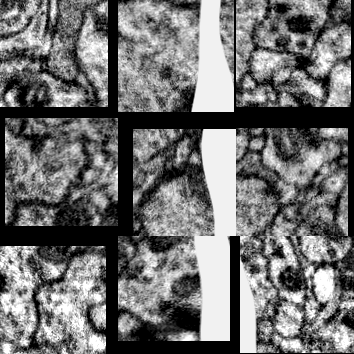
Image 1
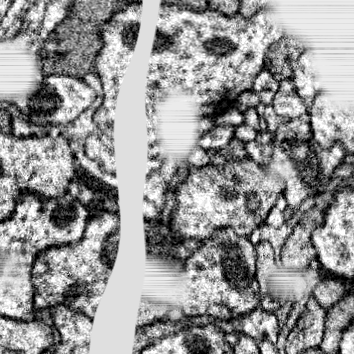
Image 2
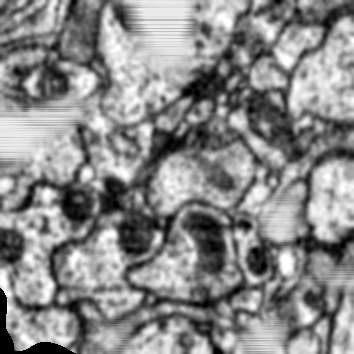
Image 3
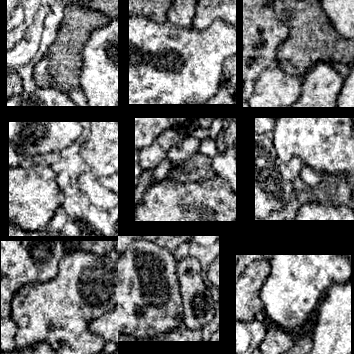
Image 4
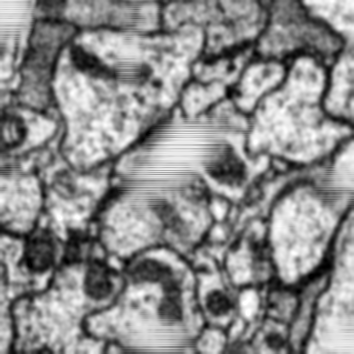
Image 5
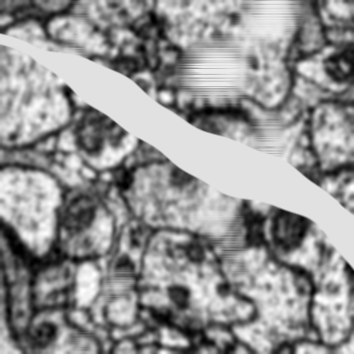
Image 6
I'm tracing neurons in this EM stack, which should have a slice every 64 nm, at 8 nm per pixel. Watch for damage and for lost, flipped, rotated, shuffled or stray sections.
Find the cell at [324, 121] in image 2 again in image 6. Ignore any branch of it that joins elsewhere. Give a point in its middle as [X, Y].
[29, 99]

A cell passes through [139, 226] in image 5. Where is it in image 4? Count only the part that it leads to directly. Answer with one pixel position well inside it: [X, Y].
[201, 212]

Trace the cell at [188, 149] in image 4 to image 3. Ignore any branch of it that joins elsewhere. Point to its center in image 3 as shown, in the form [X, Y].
[203, 109]

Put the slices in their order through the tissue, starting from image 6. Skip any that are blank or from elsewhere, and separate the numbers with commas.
6, 1, 5, 3, 4, 2

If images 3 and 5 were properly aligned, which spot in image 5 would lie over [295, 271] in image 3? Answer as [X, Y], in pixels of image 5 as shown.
[256, 316]

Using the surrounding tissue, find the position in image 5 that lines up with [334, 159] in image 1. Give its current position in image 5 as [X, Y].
[263, 168]

